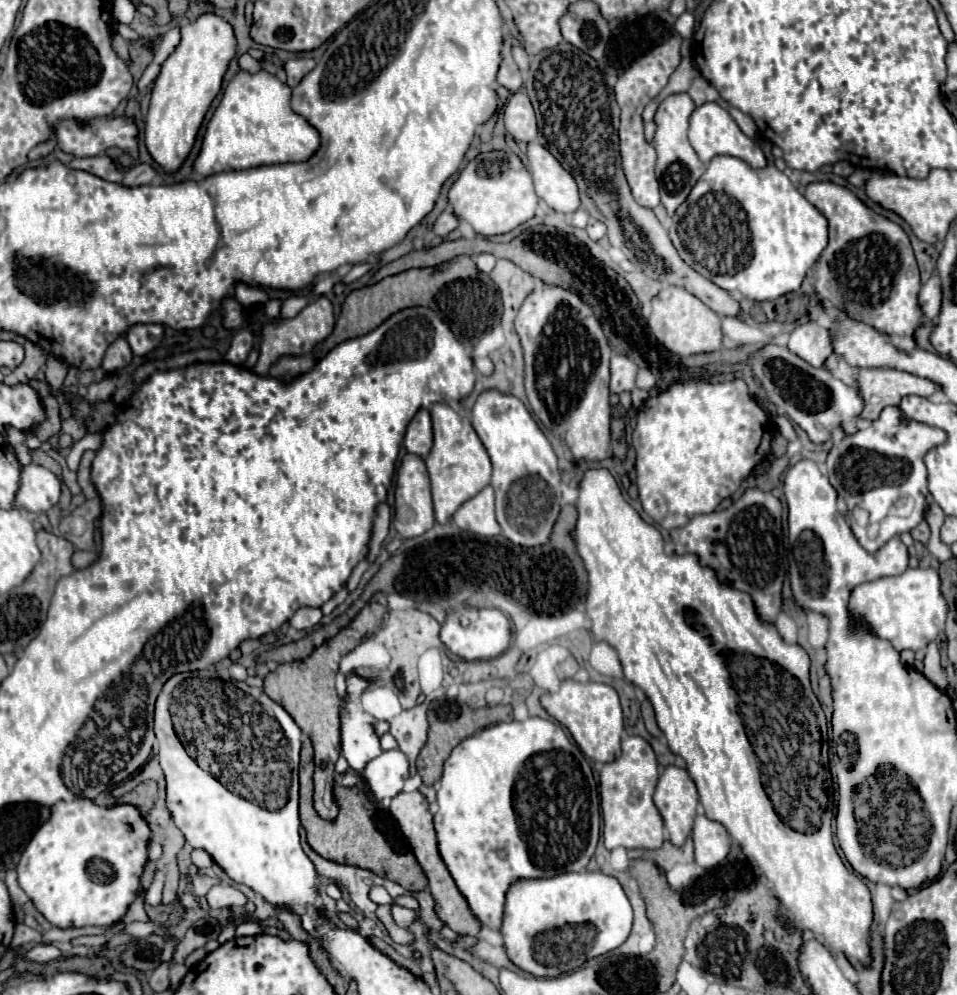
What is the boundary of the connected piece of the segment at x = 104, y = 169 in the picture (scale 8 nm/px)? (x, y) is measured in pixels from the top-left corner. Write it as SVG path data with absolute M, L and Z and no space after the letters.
M93 156L93 158L73 158L73 162L69 164L73 170L85 170L101 180L107 180L107 182L115 182L119 184L123 174L115 168L113 160L107 158L107 156Z

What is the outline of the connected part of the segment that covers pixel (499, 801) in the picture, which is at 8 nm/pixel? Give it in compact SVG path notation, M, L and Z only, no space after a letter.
M511 714L509 720L497 722L489 728L483 728L483 730L475 732L473 736L465 738L459 746L453 748L451 756L445 760L445 772L441 778L439 792L437 792L437 804L439 804L439 812L435 814L433 822L435 822L437 842L439 842L439 852L443 856L443 862L447 864L457 888L467 898L471 912L477 916L477 920L483 926L491 926L491 928L501 926L505 892L507 892L511 882L515 882L519 878L549 878L549 876L563 874L563 872L579 872L591 860L595 846L597 846L597 840L599 840L599 820L601 820L601 816L599 816L599 792L597 792L593 772L591 772L589 762L585 760L583 752L569 740L565 729L561 728L553 718L533 716L515 720L514 715Z

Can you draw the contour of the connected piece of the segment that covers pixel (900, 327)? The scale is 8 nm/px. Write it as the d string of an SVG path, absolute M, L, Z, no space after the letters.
M811 182L805 198L829 220L829 244L819 258L815 290L821 298L843 308L849 318L871 324L887 334L913 336L921 320L917 292L919 268L905 230L873 212L849 188L833 182Z

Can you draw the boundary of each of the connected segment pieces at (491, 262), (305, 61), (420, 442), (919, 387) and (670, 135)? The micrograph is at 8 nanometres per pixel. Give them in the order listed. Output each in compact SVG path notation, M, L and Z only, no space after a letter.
M477 254L477 256L473 256L473 262L477 264L477 268L479 268L481 272L489 274L489 272L493 270L493 266L495 266L497 258L495 258L495 256L491 256L491 254Z
M291 58L285 62L285 72L287 72L287 84L291 88L295 88L295 84L299 84L299 80L303 80L303 76L307 72L311 72L315 68L315 60L313 58Z
M421 408L413 416L411 424L407 426L403 444L407 452L417 454L419 458L427 458L427 452L431 452L431 444L433 444L433 424L431 424L429 410Z
M863 368L859 372L857 384L865 400L861 414L865 420L877 420L885 406L899 406L901 398L909 394L929 398L941 390L933 380L911 376L909 372L899 372L893 368Z
M671 94L661 102L655 114L655 122L657 122L657 132L653 138L653 146L657 150L655 174L661 184L661 204L665 206L669 216L675 214L675 208L679 208L683 200L687 200L687 196L691 194L691 188L697 184L699 176L703 176L703 172L707 170L707 166L697 158L695 150L691 148L687 140L689 118L693 110L695 110L695 104L687 94Z

